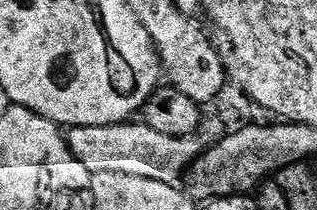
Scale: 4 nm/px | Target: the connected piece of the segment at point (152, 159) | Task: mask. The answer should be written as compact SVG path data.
M132 120L108 126L72 126L66 135L73 156L89 168L91 175L101 172L122 172L125 176L145 176L145 180L178 183L205 151L205 143L198 133L183 138L165 136L142 121Z

